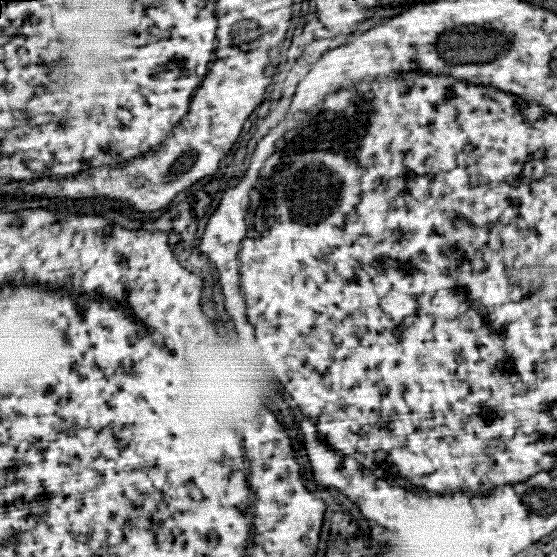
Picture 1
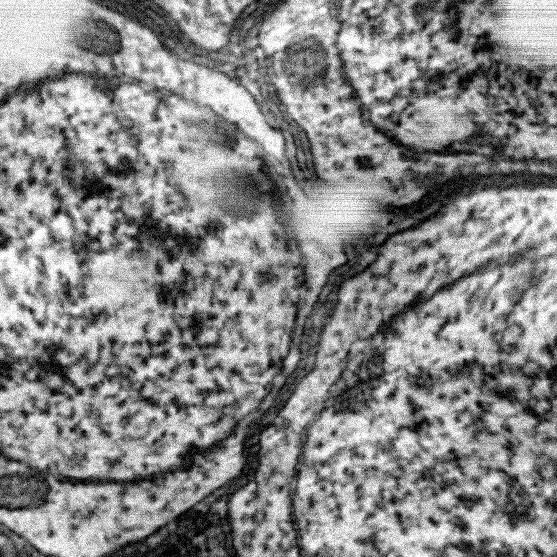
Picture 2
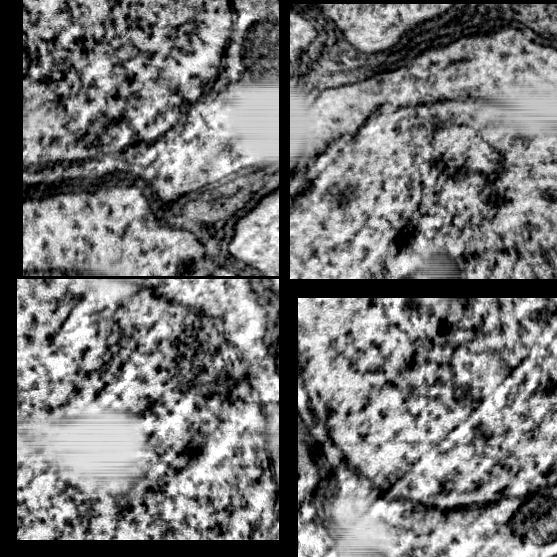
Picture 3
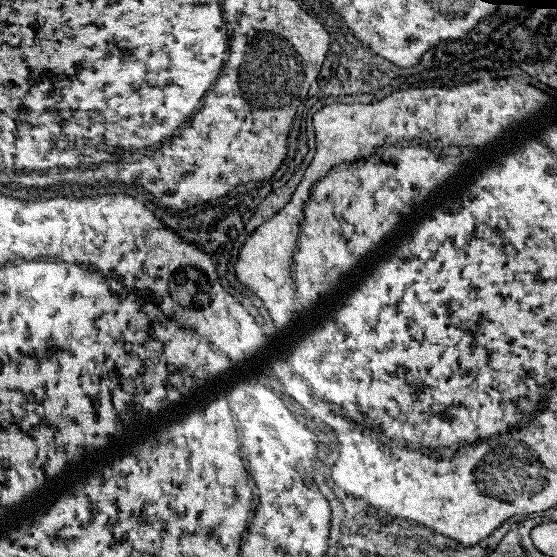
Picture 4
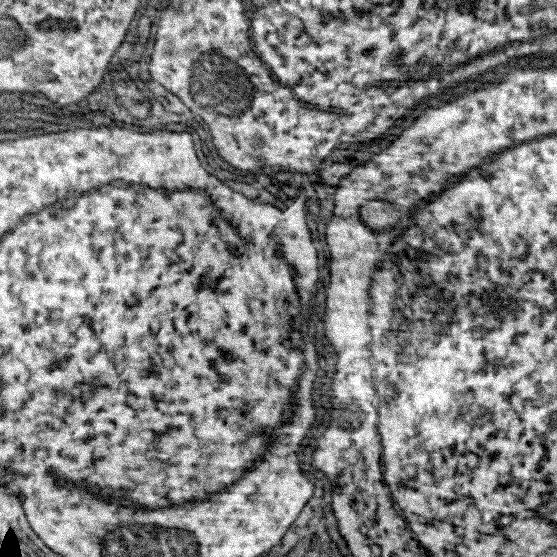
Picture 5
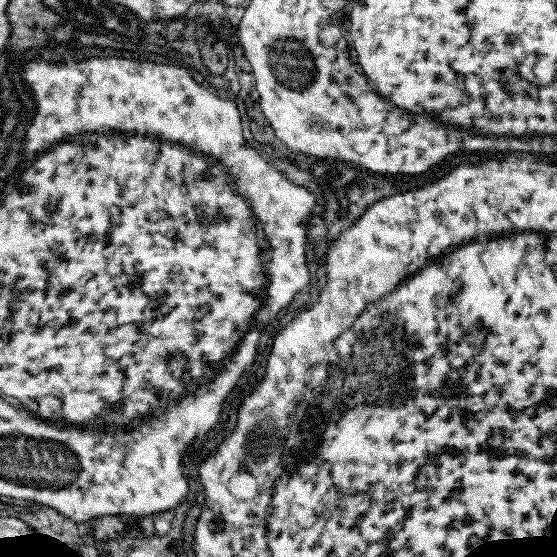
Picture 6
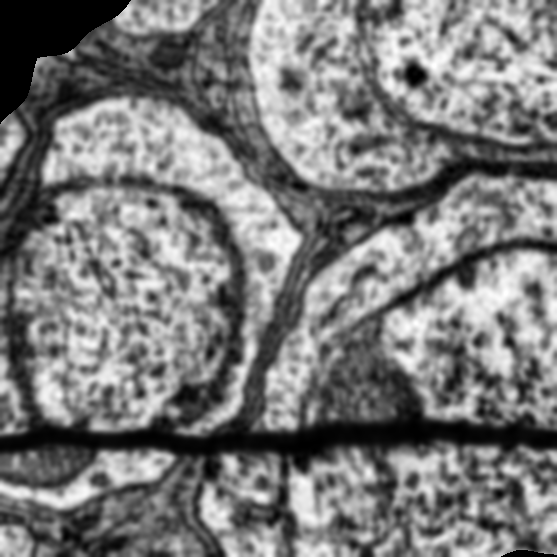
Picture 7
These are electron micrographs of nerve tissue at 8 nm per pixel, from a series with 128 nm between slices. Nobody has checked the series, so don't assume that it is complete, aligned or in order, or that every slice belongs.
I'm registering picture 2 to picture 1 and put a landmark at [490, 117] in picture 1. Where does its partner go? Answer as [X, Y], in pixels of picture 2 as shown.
[61, 102]

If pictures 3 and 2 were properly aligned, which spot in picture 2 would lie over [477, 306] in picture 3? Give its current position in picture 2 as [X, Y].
[107, 298]

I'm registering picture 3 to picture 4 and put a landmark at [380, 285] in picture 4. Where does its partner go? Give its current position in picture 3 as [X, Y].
[430, 318]

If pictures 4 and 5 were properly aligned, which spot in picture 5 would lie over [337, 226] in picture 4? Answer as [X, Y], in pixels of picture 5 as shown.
[207, 228]

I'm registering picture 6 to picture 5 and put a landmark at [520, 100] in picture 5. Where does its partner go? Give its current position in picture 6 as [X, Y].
[542, 196]

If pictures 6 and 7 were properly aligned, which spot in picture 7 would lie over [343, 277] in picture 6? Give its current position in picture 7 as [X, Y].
[330, 307]

